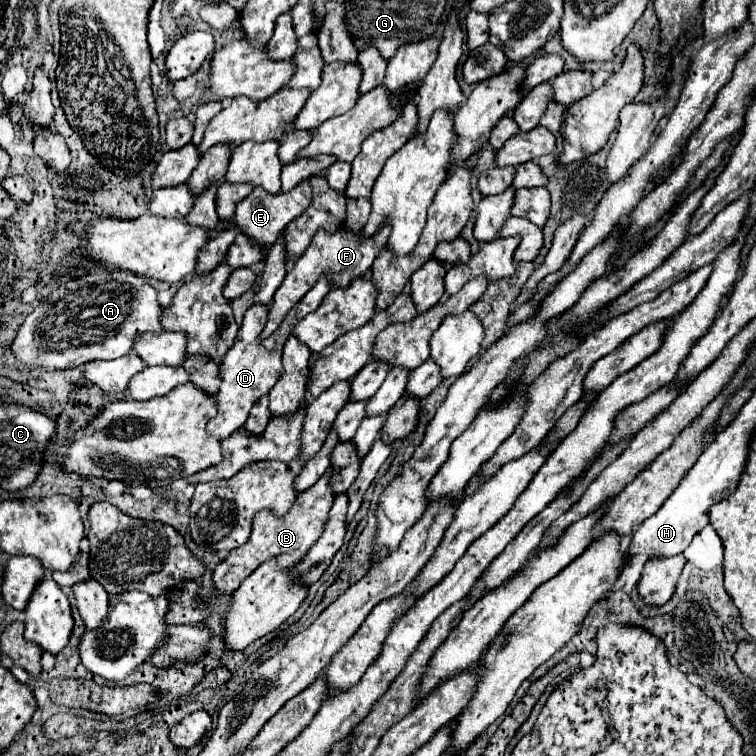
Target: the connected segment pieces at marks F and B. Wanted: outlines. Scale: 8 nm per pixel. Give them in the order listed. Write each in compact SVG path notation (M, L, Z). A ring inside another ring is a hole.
M381 227L381 231L377 235L373 235L371 239L359 239L359 233L351 233L349 229L339 229L335 235L325 233L325 231L317 231L311 245L305 249L305 253L301 255L301 259L295 261L295 265L287 271L281 287L277 289L273 303L269 307L269 315L267 315L267 323L261 331L261 339L269 337L283 321L283 317L299 303L299 299L321 279L327 277L331 288L347 288L350 283L363 277L369 269L373 259L379 255L379 251L387 245L389 239L389 227Z
M331 469L311 489L299 493L297 501L293 503L293 507L285 517L269 517L269 513L257 513L251 525L249 541L229 551L229 555L213 571L213 585L219 595L231 595L233 589L237 589L237 585L267 559L275 559L279 567L291 567L305 555L305 551L311 549L311 545L321 535L323 521L327 521L327 513L333 505L333 495L329 491L329 477Z

